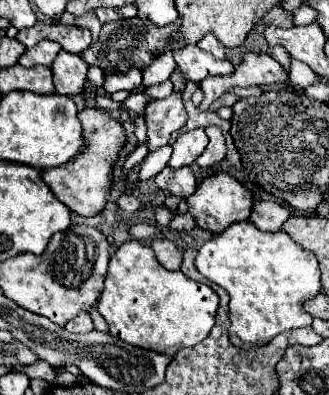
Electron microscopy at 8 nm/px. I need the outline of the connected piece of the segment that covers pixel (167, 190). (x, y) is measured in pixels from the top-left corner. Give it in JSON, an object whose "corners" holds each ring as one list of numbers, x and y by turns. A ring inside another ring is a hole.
{"corners":[[164,167,164,171,160,171,154,177,154,181,156,181,158,189,164,191,166,197,176,195,176,197,188,199,196,191,196,177,190,167,182,167,182,169]]}

